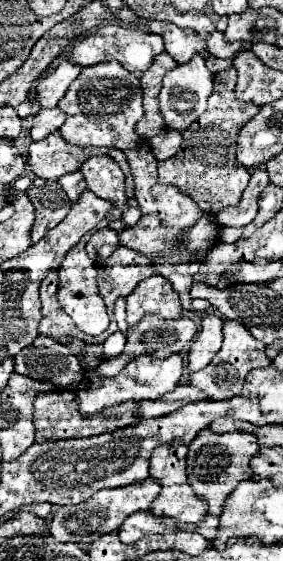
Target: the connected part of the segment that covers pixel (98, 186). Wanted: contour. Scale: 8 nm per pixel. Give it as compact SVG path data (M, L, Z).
M94 155L84 161L80 171L90 191L94 191L100 199L112 201L116 205L112 217L120 219L122 213L128 209L126 205L128 197L126 197L124 173L120 171L118 163L110 155Z

